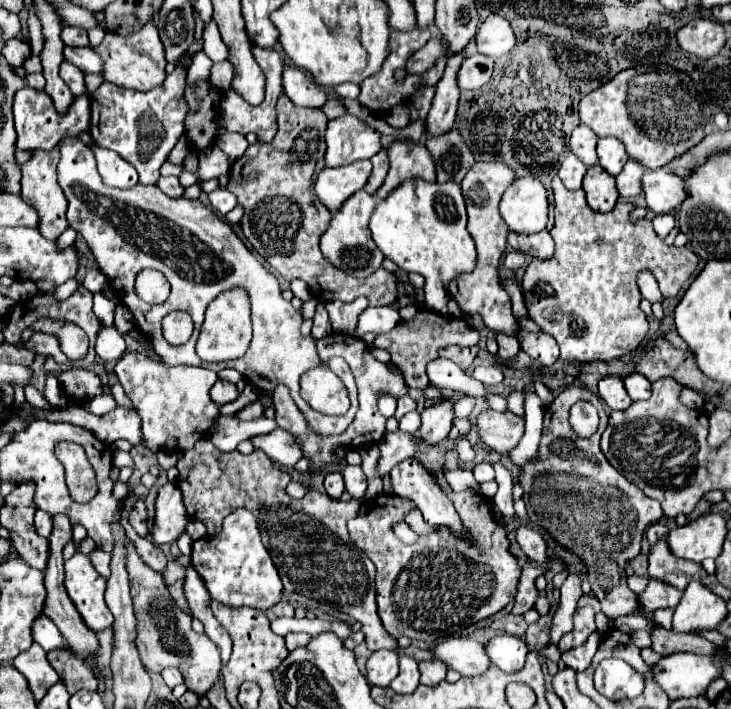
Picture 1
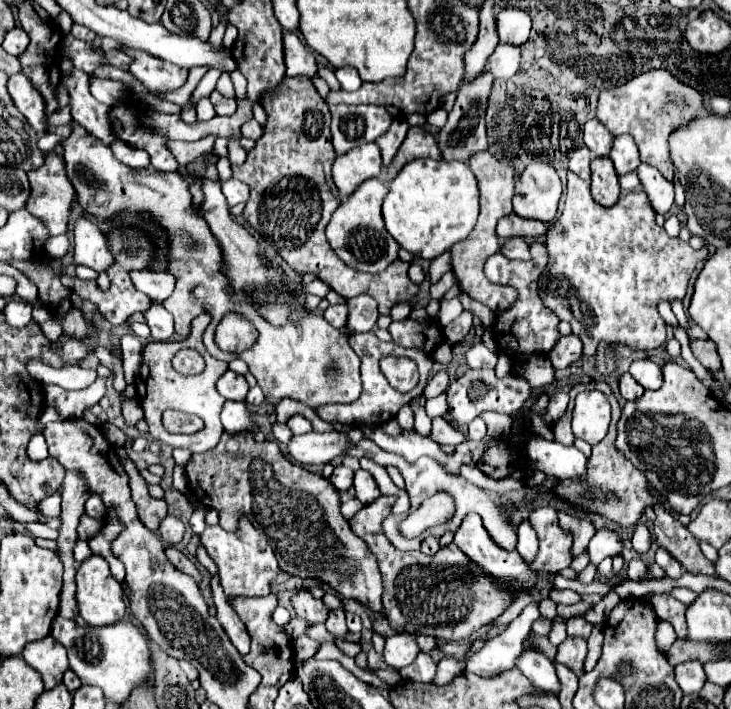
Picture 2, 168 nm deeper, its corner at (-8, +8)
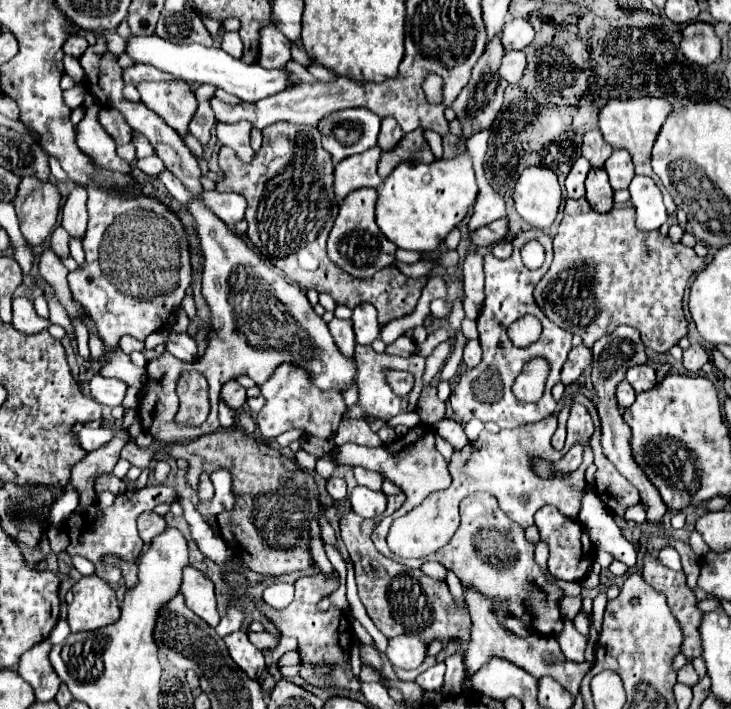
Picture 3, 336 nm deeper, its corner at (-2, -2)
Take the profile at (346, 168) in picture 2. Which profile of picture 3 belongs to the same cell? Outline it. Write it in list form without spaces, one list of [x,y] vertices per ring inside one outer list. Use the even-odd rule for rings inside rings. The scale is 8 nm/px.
[[[374,146],[368,152],[348,156],[342,162],[338,162],[336,170],[334,170],[336,196],[346,198],[350,192],[364,188],[364,186],[378,188],[382,184],[382,178],[376,172],[380,154],[382,154],[382,150],[378,146]]]

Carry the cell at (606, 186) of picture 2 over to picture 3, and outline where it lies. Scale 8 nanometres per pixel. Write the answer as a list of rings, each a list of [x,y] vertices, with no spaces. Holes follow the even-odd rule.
[[[592,168],[586,178],[586,200],[596,212],[608,212],[612,208],[614,190],[608,182],[604,168]]]

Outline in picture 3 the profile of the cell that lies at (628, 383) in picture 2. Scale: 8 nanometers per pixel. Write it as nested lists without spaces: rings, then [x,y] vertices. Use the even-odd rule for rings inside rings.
[[[622,380],[622,382],[618,384],[616,398],[618,398],[618,404],[620,404],[622,408],[628,408],[628,406],[632,406],[632,404],[634,404],[636,392],[634,392],[634,388],[632,388],[632,386],[630,386],[626,380]]]

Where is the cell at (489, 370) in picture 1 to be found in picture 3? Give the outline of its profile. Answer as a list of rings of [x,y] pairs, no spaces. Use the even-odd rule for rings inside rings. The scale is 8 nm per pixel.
[[[470,340],[468,346],[466,346],[466,350],[464,350],[464,362],[466,362],[466,366],[468,366],[468,368],[476,366],[476,364],[480,362],[480,358],[482,358],[480,342],[478,342],[478,340]]]

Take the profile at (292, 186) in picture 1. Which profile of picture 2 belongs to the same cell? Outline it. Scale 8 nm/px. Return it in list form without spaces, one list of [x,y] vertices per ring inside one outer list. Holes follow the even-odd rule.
[[[284,78],[282,84],[266,96],[264,108],[268,112],[268,126],[262,138],[256,140],[256,146],[248,150],[248,158],[242,166],[232,166],[232,176],[244,184],[250,186],[250,200],[246,202],[246,208],[242,212],[244,220],[288,262],[290,268],[294,268],[298,274],[312,272],[322,282],[326,282],[334,292],[338,292],[344,298],[354,298],[360,294],[374,296],[378,302],[380,315],[388,315],[392,304],[396,300],[410,302],[414,294],[418,292],[418,286],[408,278],[408,262],[394,260],[392,266],[388,266],[380,274],[364,274],[358,270],[352,270],[346,266],[330,248],[324,228],[330,222],[334,210],[340,206],[338,190],[330,184],[328,176],[324,174],[324,166],[334,160],[334,148],[332,148],[332,134],[330,134],[330,108],[320,98],[316,86],[308,78]]]

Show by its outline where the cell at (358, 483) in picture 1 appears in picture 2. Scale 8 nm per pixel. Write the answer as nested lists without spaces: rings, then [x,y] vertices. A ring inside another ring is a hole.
[[[356,470],[354,472],[354,490],[356,490],[356,498],[362,504],[370,504],[370,502],[374,502],[374,498],[380,496],[376,480],[366,470]]]

